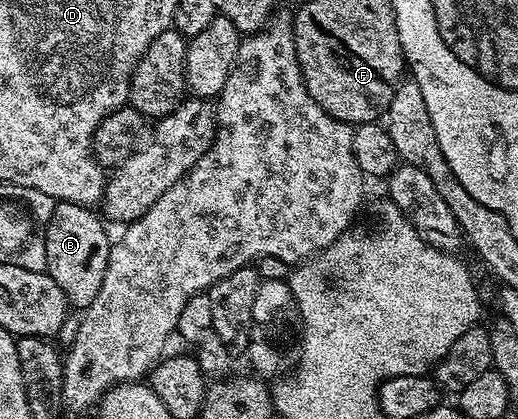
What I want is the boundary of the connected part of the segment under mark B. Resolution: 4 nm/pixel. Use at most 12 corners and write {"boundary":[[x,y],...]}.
{"boundary":[[57,203],[47,274],[69,305],[102,290],[113,245],[87,204]]}

